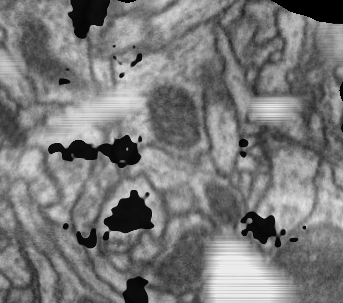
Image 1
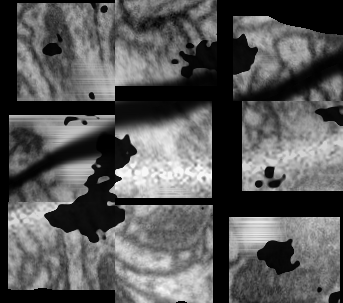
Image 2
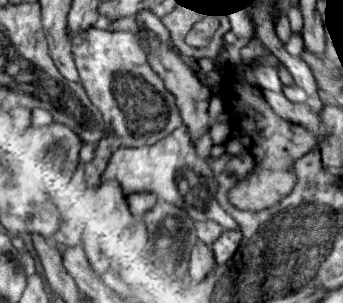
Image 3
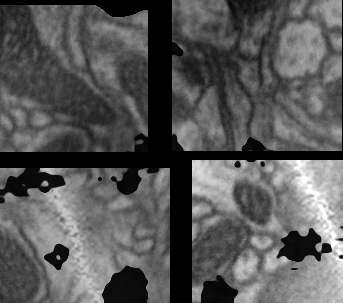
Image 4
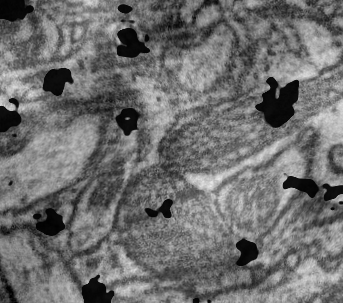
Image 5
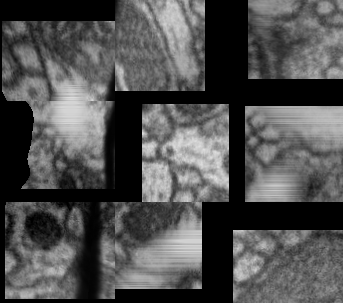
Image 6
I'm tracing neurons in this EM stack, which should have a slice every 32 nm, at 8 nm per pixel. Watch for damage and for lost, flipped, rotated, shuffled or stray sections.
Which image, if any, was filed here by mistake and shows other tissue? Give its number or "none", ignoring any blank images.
5

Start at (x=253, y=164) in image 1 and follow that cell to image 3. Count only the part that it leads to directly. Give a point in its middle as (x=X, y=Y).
(x=221, y=132)

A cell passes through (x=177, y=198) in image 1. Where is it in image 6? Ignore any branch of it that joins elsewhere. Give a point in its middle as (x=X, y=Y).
(x=184, y=178)

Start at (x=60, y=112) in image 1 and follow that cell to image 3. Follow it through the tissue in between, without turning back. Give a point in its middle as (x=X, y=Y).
(x=23, y=118)

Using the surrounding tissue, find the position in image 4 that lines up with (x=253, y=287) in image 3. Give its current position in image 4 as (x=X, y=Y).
(x=303, y=301)

